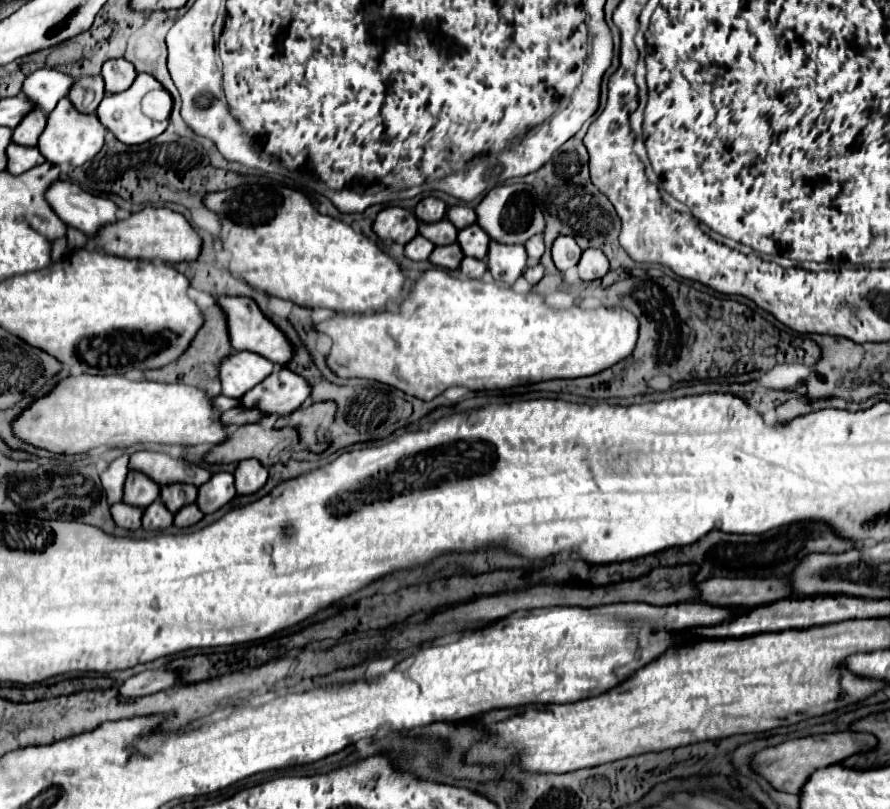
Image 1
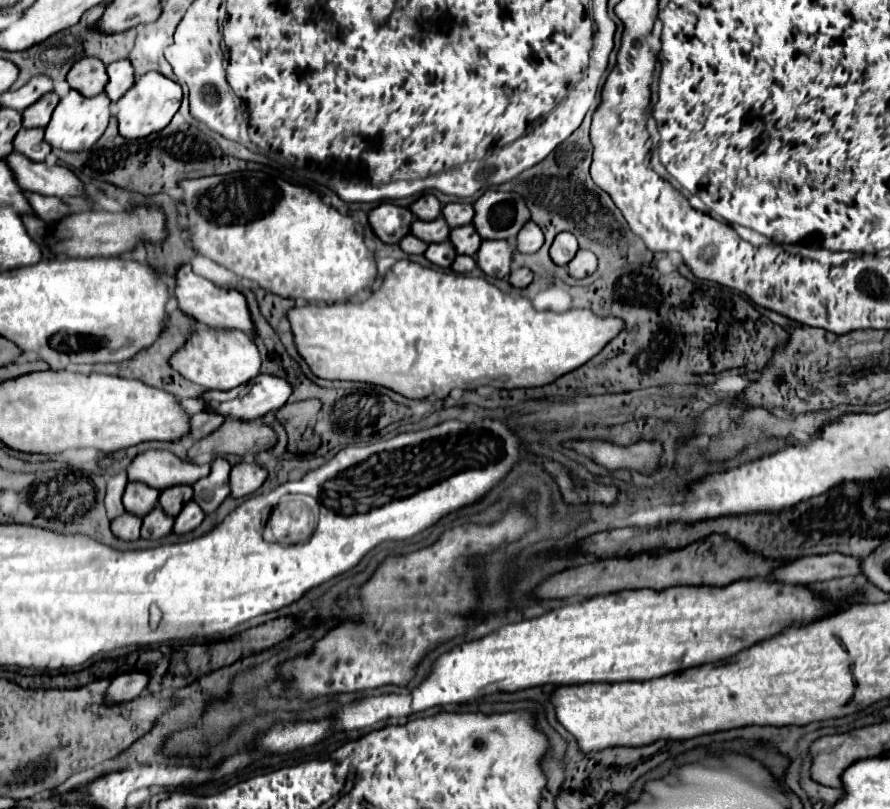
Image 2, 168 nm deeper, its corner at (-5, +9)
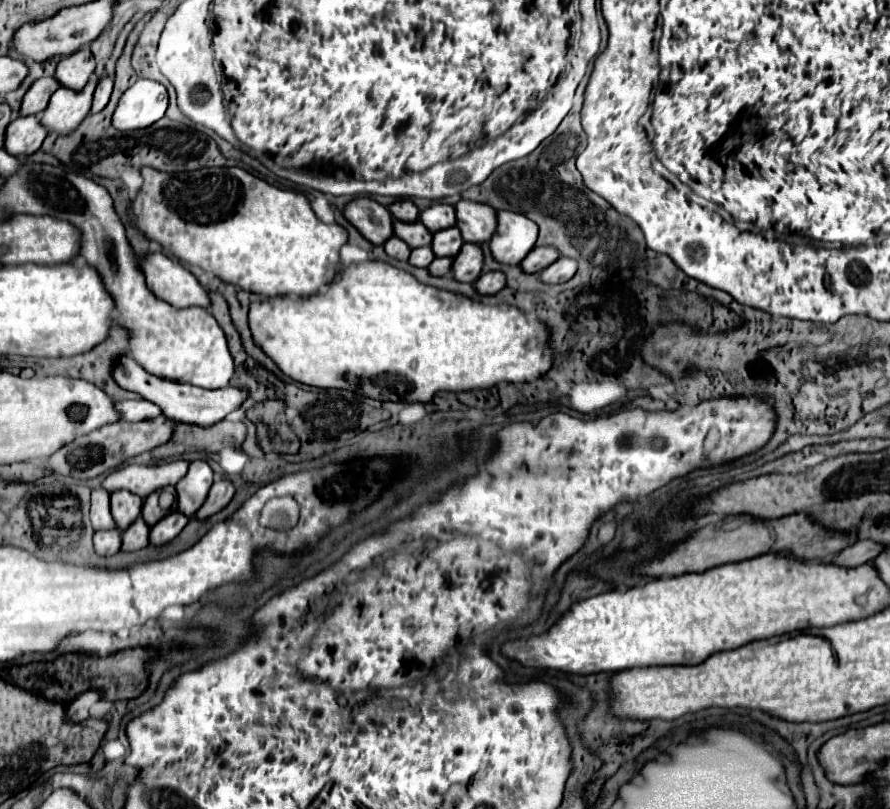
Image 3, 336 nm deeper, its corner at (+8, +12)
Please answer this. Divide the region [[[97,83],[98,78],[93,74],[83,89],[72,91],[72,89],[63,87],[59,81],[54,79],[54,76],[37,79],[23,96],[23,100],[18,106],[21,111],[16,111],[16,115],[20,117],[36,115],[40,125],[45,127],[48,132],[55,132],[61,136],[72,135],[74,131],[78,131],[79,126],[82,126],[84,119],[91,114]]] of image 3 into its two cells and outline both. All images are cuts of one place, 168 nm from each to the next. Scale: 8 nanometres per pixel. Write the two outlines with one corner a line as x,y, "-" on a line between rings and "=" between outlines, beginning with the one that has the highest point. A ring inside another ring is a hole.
95,74
80,91
72,91
67,87
59,87
49,100
49,105
37,116
41,126
48,132
66,136
78,131
84,119
91,114
94,92
98,83
=
45,76
35,80
23,96
23,100
18,106
21,111
16,111
16,115
20,117
38,115
47,108
53,93
61,86
54,76

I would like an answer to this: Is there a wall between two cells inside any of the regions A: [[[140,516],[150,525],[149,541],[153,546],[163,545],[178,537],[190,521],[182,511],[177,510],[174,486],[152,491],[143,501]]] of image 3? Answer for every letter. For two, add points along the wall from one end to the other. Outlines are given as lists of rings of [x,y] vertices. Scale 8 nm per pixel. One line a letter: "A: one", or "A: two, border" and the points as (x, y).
A: two, border (176, 509), (169, 511), (150, 527)

